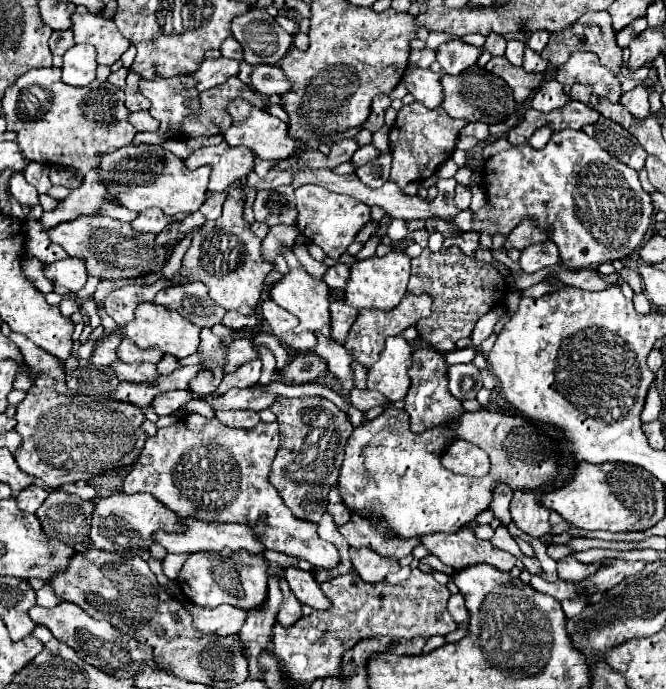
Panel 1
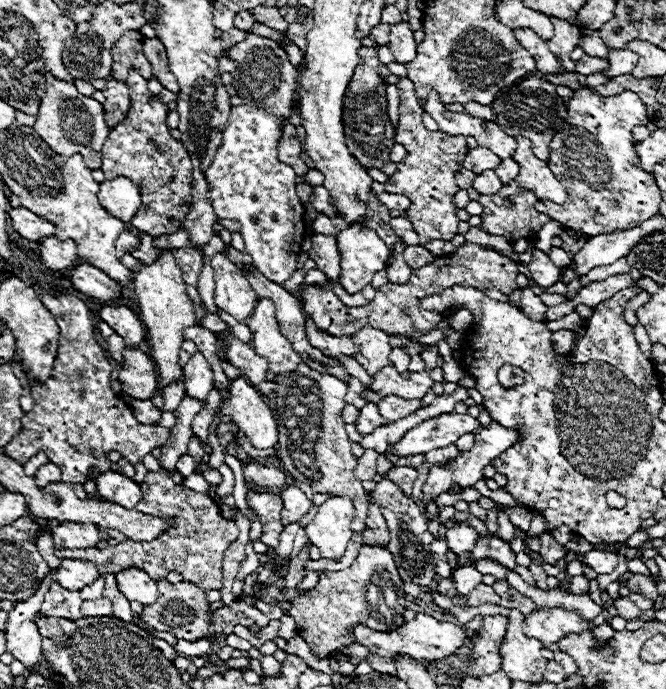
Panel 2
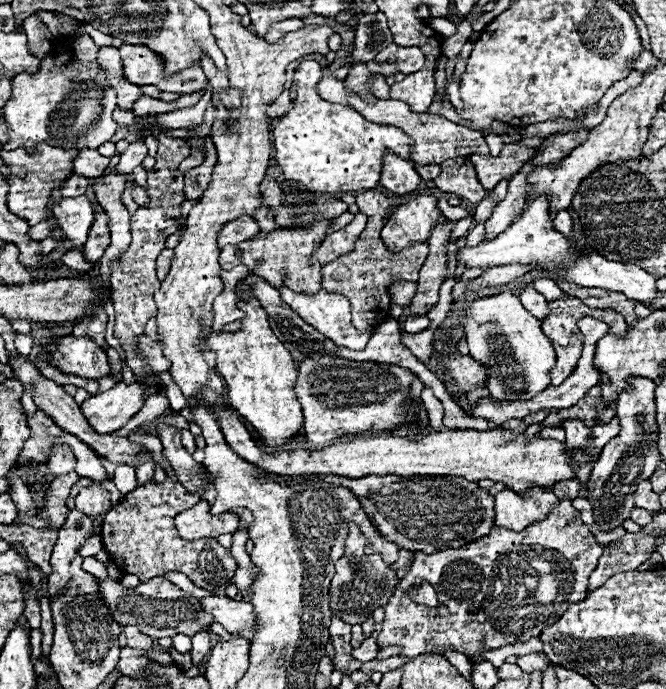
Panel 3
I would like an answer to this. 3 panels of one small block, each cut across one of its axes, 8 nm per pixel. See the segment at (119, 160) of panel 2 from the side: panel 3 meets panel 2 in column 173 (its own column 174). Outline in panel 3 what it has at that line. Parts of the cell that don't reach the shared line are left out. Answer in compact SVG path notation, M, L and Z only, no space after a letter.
M140 116L140 132L144 136L154 136L160 140L158 152L156 152L156 164L152 170L148 170L146 178L146 192L148 192L148 206L146 208L136 208L132 214L132 242L118 256L118 260L112 260L110 268L110 288L112 288L112 302L116 308L116 336L120 338L120 344L126 352L126 362L132 368L132 372L140 378L146 380L150 376L150 366L134 352L136 348L136 338L144 334L144 326L150 318L156 316L156 304L152 294L158 290L160 280L156 278L156 258L158 254L166 248L166 238L170 234L176 234L180 230L180 204L186 200L184 196L184 174L178 170L178 164L190 154L190 144L188 140L182 138L172 138L166 136L166 130L156 126L150 116Z

